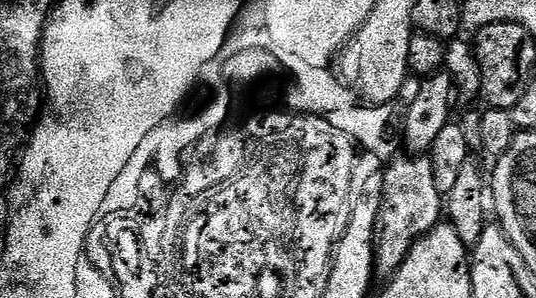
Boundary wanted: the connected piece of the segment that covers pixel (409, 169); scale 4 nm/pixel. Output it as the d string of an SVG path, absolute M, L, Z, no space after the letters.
M399 154L385 168L382 200L377 201L378 213L374 219L374 267L379 277L389 278L408 258L414 243L443 219L444 193L436 190L429 155Z

